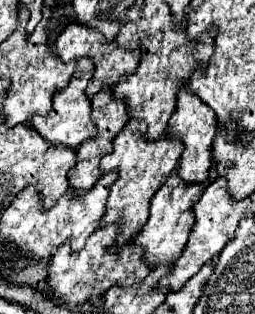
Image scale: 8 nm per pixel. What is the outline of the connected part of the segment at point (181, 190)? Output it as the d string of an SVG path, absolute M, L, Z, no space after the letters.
M176 169L172 171L172 175L168 177L168 181L158 189L158 193L152 197L150 201L150 217L146 221L146 225L142 227L142 231L138 231L138 235L134 237L134 245L142 247L144 249L144 255L142 255L142 261L148 265L148 267L156 267L160 263L166 263L166 261L172 261L178 259L178 255L182 253L182 247L186 245L186 239L190 235L190 227L194 225L194 215L192 215L192 205L194 201L198 201L202 189L212 181L216 179L216 171L210 169L210 177L206 183L200 183L200 185L186 185Z

